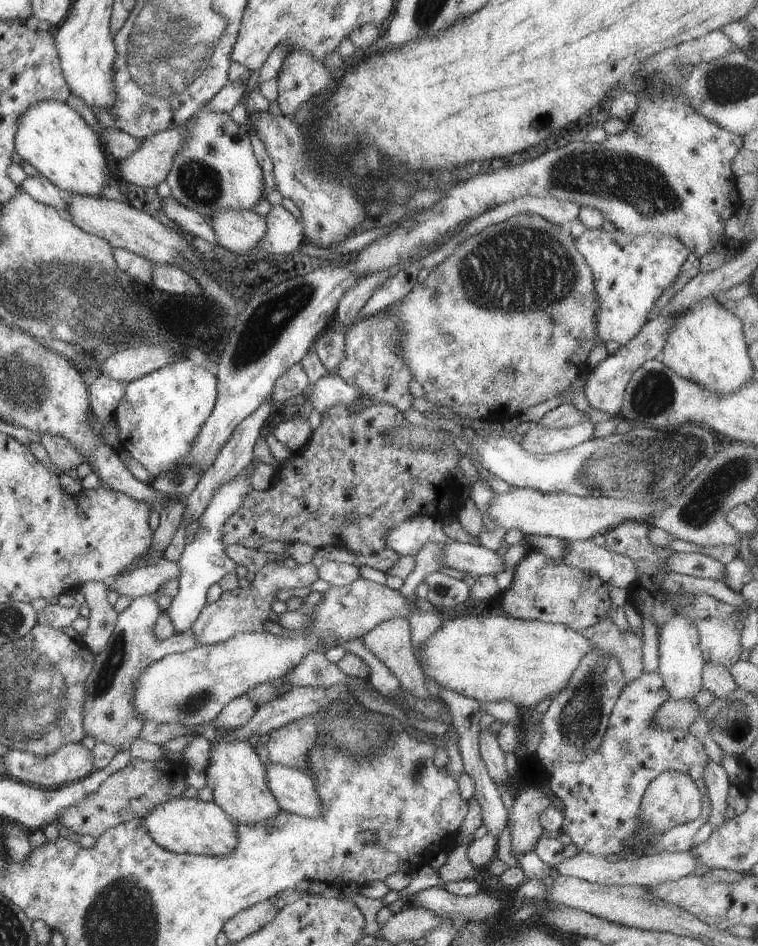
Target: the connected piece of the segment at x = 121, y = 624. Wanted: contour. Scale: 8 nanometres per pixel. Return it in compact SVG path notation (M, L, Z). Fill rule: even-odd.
M156 591L148 595L134 597L132 602L130 602L130 606L124 608L120 614L117 614L115 630L112 636L110 636L108 644L98 654L95 654L91 672L85 679L83 728L85 735L94 738L96 743L107 743L111 746L118 747L125 742L134 741L139 736L145 723L143 717L141 715L138 716L134 708L135 683L139 680L139 677L142 677L142 674L149 668L150 664L161 660L169 653L182 653L198 645L190 629L183 633L176 633L166 639L156 637L155 625L158 616L161 614L157 600L159 596L160 594Z

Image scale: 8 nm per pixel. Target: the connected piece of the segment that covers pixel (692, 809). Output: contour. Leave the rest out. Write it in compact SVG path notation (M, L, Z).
M677 771L662 772L646 788L641 801L641 813L645 820L645 826L640 833L661 833L683 823L695 820L703 812L703 794L696 784L686 775Z

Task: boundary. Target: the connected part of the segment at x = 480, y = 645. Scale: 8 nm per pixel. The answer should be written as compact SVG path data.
M442 615L442 627L423 645L418 659L428 678L464 697L488 702L511 701L518 709L529 711L545 699L554 699L567 688L572 674L594 644L579 631L561 623L546 623L537 619L516 619L510 616Z

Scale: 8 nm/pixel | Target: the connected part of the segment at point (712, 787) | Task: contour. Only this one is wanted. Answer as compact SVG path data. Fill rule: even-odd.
M709 760L707 763L705 784L711 808L708 823L713 829L716 829L731 818L732 814L728 806L728 793L732 784L728 774L726 774L726 770L712 760Z

